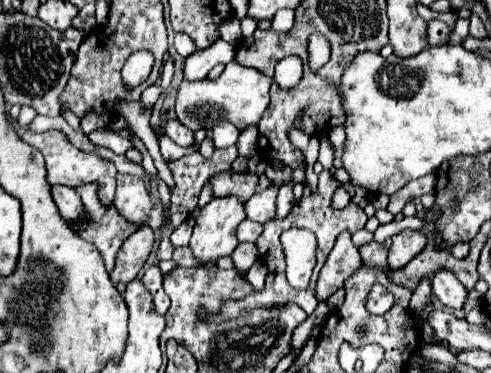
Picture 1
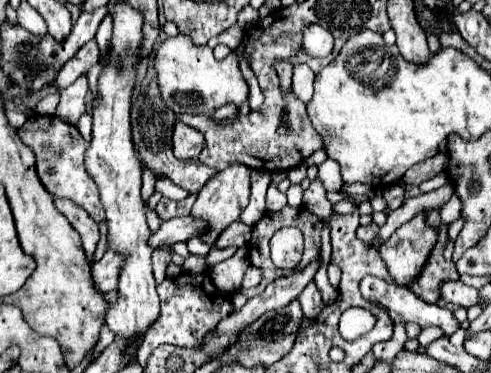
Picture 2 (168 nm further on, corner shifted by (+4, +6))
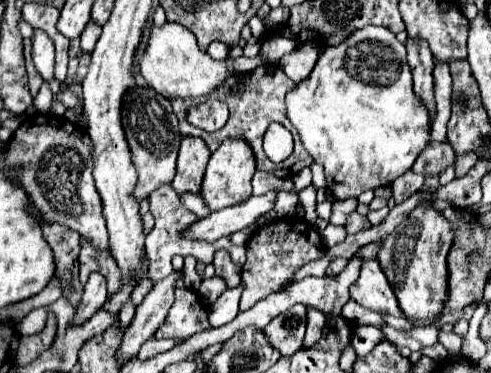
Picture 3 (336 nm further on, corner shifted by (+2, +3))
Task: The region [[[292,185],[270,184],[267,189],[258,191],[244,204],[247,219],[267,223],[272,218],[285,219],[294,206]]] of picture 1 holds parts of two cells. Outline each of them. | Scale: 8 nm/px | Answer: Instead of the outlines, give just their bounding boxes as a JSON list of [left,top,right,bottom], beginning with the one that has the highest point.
[[244,184,278,223],[275,184,294,219]]

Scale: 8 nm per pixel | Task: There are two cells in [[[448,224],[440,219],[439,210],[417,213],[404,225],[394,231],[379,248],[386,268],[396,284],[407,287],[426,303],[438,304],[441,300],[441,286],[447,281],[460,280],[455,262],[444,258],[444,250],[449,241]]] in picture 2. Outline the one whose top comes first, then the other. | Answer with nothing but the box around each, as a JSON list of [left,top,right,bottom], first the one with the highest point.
[[407,210,460,304],[379,213,438,287]]

